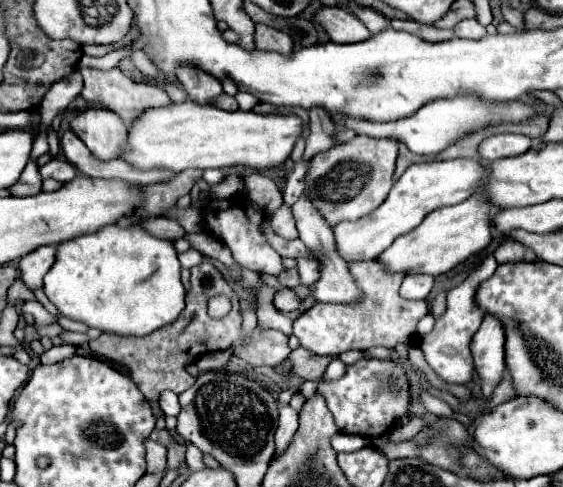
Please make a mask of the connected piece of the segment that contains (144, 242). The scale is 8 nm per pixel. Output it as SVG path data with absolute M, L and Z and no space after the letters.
M106 225L94 233L74 237L56 245L56 261L44 277L46 297L68 319L116 335L148 335L172 321L184 309L184 285L180 281L180 261L172 241L156 239L142 227Z

